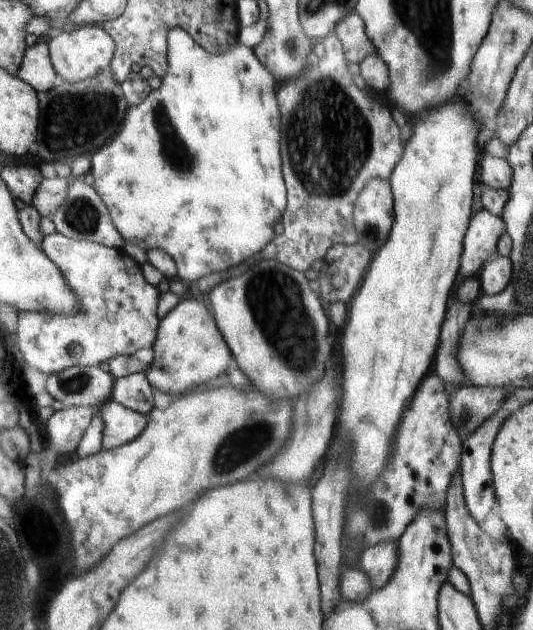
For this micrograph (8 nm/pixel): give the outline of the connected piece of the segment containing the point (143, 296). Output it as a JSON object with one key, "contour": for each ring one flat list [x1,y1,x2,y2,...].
{"contour":[[60,232,46,236,42,247,68,278,70,285,80,296,83,307,75,316,63,316,51,311,21,312,16,333,17,343,28,366,49,377,74,366,99,366,111,357,129,356,139,349,154,345,159,331,156,305,160,295,156,287,144,281,141,266,123,247,111,248,98,242,72,239]]}

